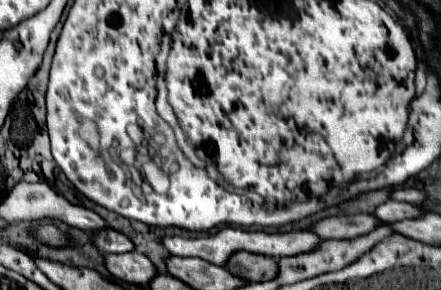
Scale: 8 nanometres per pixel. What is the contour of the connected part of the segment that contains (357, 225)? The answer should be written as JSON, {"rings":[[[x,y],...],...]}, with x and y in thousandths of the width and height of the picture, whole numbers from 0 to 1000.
{"rings":[[[807,738],[807,745],[753,745],[717,766],[707,779],[707,800],[717,800],[726,821],[748,828],[794,828],[812,807],[834,807],[839,793],[853,793],[866,766],[848,752],[844,738]]]}

